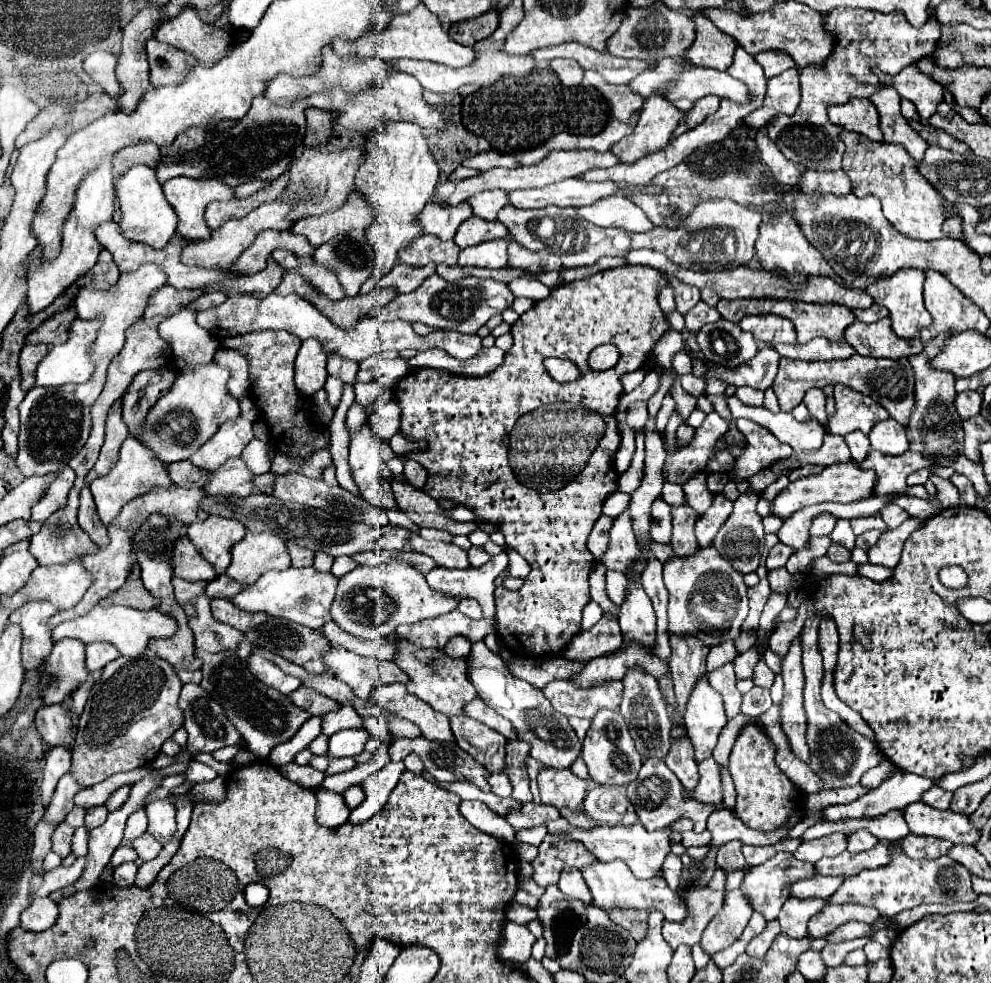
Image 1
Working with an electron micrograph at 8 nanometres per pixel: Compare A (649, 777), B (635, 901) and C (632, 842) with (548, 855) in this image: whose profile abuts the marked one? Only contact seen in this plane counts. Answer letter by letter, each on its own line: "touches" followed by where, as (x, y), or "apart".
A: apart
B: touches (588, 864)
C: touches (575, 840)

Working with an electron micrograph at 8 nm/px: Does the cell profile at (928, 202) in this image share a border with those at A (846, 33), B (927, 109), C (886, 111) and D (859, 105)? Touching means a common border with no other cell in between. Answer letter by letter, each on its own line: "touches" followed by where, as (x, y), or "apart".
A: touches (844, 148)
B: apart
C: touches (903, 148)
D: touches (863, 135)

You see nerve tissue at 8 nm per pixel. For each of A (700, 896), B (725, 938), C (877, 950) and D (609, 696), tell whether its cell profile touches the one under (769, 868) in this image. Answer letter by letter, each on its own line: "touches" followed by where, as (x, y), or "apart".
A: apart
B: touches (748, 898)
C: apart
D: apart

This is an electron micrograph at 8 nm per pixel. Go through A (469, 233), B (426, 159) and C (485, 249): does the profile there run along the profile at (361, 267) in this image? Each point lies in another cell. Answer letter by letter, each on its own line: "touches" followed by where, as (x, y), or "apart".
A: apart
B: touches (368, 241)
C: apart

